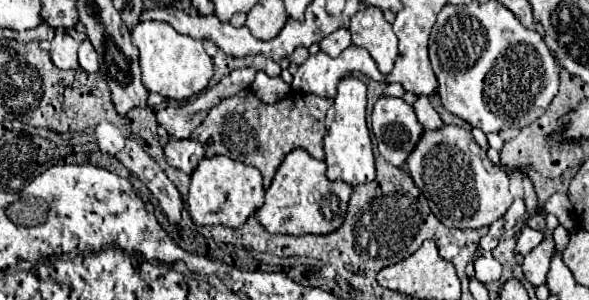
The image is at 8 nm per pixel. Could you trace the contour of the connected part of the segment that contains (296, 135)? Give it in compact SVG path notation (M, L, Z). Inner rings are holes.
M244 89L238 95L222 99L208 111L202 125L194 129L194 139L204 145L206 157L226 155L234 161L242 161L246 165L256 167L264 177L264 187L268 189L278 165L292 149L300 147L306 149L314 159L324 159L324 117L332 103L332 99L292 91L284 99L268 105L260 101L250 89Z

